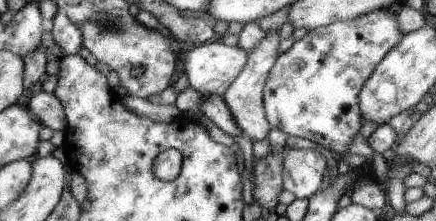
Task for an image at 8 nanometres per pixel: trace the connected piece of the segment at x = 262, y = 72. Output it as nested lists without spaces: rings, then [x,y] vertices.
[[[266,33],[266,37],[247,53],[247,63],[242,69],[242,73],[234,79],[232,86],[223,94],[222,100],[230,109],[236,124],[242,129],[242,132],[252,139],[252,142],[258,142],[268,137],[273,129],[267,121],[263,103],[263,88],[267,84],[268,73],[272,70],[276,59],[279,57],[278,48],[283,41],[279,33]]]

